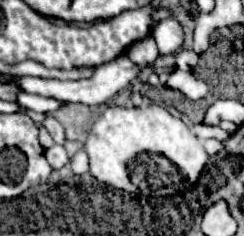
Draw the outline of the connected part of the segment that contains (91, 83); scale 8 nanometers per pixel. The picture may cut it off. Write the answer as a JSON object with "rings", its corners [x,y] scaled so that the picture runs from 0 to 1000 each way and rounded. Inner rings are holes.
{"rings":[[[520,229],[480,237],[455,263],[414,271],[406,288],[389,288],[389,314],[365,339],[316,339],[316,347],[250,347],[250,339],[184,339],[184,331],[70,331],[70,356],[94,390],[119,398],[160,398],[160,407],[217,407],[234,424],[275,424],[275,432],[332,432],[332,441],[430,441],[447,415],[463,415],[488,381],[520,373],[570,314],[578,314],[578,280],[561,280],[553,263],[537,263],[537,246]]]}

